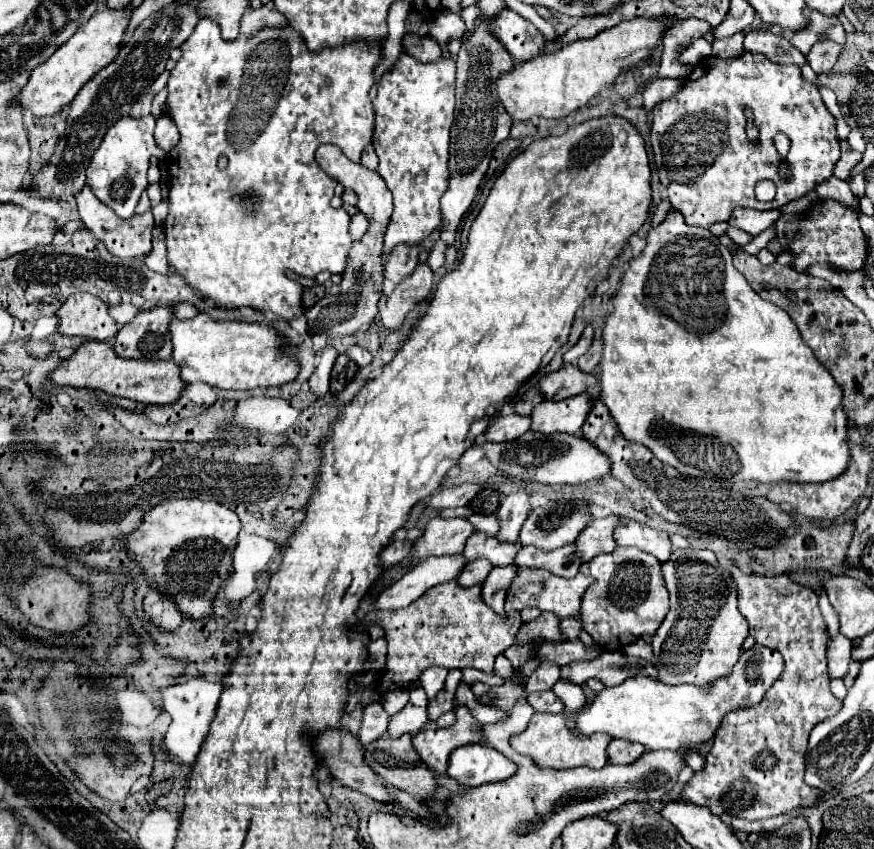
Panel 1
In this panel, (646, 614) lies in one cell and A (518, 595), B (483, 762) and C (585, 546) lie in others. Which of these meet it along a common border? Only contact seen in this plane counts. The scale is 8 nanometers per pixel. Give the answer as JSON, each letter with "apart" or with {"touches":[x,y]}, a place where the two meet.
{"A":{"touches":[586,588]},"B":"apart","C":{"touches":[599,553]}}

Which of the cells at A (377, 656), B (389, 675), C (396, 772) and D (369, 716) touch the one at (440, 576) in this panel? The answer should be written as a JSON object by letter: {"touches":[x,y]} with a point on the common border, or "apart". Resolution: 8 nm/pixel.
{"A":"apart","B":{"touches":[416,598]},"C":"apart","D":"apart"}

